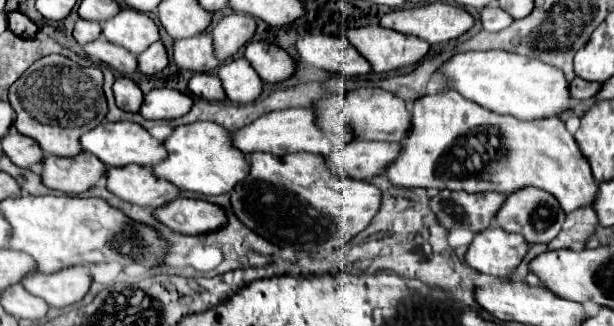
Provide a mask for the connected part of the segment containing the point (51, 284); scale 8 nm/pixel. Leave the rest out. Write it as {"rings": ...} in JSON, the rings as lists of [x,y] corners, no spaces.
{"rings":[[[83,266],[65,268],[55,274],[35,272],[21,282],[29,292],[41,296],[53,308],[65,308],[83,300],[91,288],[91,272]]]}

